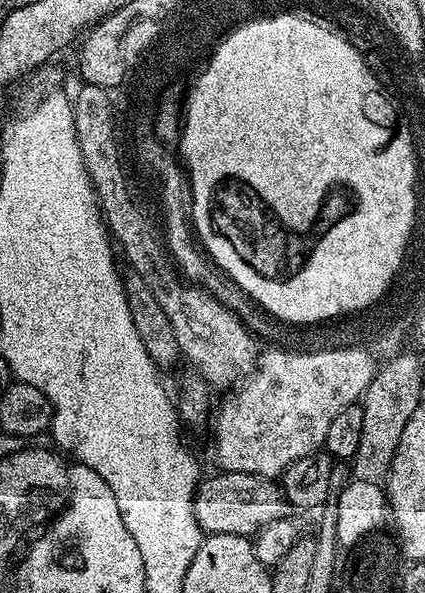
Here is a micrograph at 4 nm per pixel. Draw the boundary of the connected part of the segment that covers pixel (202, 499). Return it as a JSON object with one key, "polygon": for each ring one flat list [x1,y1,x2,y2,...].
{"polygon":[[225,470,219,474,213,479,205,478,196,488,196,520,201,532,252,537,272,522,293,514,294,508,275,478]]}

